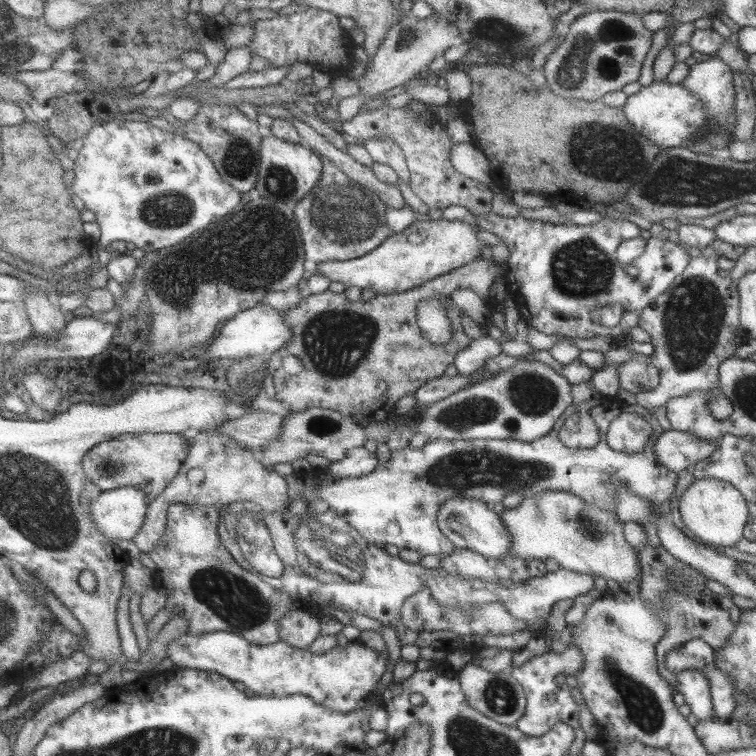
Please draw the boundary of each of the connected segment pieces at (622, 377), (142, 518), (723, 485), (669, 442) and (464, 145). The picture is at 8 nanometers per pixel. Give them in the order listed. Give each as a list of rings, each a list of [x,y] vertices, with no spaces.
[[[633,358],[618,364],[619,386],[635,395],[644,392],[647,388],[657,386],[659,383],[660,369],[652,363],[643,363]]]
[[[130,486],[104,491],[92,507],[98,528],[114,542],[133,540],[140,534],[150,512],[148,492]]]
[[[715,478],[695,480],[679,499],[679,511],[692,534],[696,534],[708,546],[720,550],[725,546],[736,546],[744,537],[744,527],[750,516],[748,503],[738,488],[732,483]]]
[[[671,429],[658,436],[654,453],[660,464],[679,473],[690,464],[706,460],[712,452],[716,452],[718,444],[718,441],[702,440],[692,433]]]
[[[460,142],[453,146],[450,163],[457,172],[477,182],[493,183],[491,168],[485,153],[473,142]]]

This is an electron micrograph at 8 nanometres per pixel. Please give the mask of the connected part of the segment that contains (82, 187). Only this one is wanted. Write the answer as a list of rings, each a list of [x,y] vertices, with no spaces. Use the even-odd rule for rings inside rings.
[[[116,118],[96,126],[85,140],[74,171],[76,178],[72,189],[79,203],[97,216],[102,229],[99,243],[109,250],[116,241],[126,241],[146,253],[176,246],[234,212],[244,200],[242,191],[222,177],[221,170],[200,144],[178,132],[153,126],[149,121]]]

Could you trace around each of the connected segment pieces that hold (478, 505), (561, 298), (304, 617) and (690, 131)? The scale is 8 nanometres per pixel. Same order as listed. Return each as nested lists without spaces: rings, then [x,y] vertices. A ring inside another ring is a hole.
[[[466,496],[446,500],[446,503],[438,508],[437,524],[441,527],[441,532],[453,541],[455,547],[473,550],[486,558],[504,558],[510,555],[512,548],[510,531],[506,529],[502,517],[482,500]]]
[[[490,212],[477,218],[479,228],[488,230],[502,239],[509,250],[509,257],[504,264],[504,282],[509,296],[517,304],[521,318],[527,325],[532,325],[537,331],[546,334],[566,335],[593,339],[594,337],[608,337],[617,340],[620,334],[628,333],[637,326],[642,311],[654,298],[662,295],[673,281],[689,266],[691,256],[684,250],[681,243],[674,242],[667,236],[656,238],[650,236],[644,248],[644,270],[640,268],[640,276],[628,275],[619,265],[617,248],[626,239],[640,236],[641,229],[630,220],[618,216],[609,216],[590,224],[589,226],[576,226],[576,224],[551,224],[540,220],[528,220],[522,215],[517,218],[503,218]],[[620,303],[624,305],[622,320],[613,327],[596,324],[592,320],[592,311],[602,306]]]
[[[298,610],[282,622],[282,641],[293,646],[310,649],[310,646],[322,636],[323,625],[320,617],[310,612]]]
[[[654,81],[642,86],[638,93],[628,96],[622,110],[635,130],[658,146],[664,144],[666,147],[686,148],[697,154],[710,155],[712,150],[724,149],[733,141],[736,110],[720,120],[712,120],[702,99],[680,83]]]

